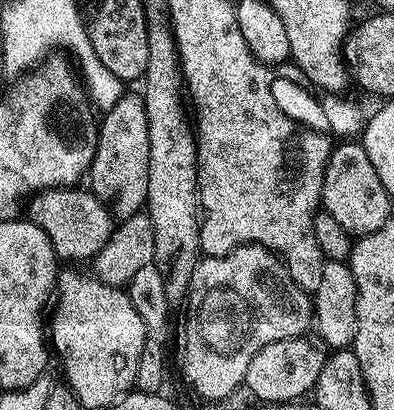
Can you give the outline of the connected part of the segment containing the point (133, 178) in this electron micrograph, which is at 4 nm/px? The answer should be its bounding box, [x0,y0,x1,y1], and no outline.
[89,93,149,221]

